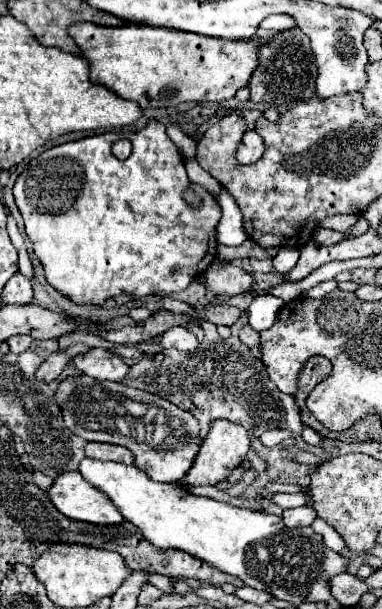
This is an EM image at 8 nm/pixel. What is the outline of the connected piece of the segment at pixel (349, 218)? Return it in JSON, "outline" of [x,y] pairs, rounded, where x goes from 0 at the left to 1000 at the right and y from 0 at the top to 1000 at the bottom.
{"outline":[[[880,353],[880,356],[859,356],[859,360],[838,363],[832,373],[869,373],[880,379],[906,383],[906,376],[916,376],[932,366],[932,360],[937,360],[937,353]]]}

